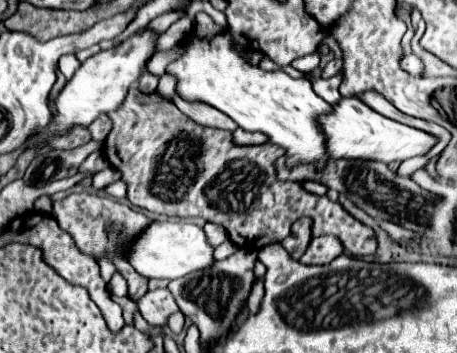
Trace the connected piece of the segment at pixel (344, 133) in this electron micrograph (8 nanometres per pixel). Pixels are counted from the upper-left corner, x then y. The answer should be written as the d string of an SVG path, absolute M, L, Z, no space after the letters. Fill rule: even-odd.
M342 98L332 108L330 114L320 118L320 126L324 134L328 134L328 148L332 158L358 158L358 160L376 160L392 164L392 162L404 162L414 156L424 156L438 142L438 138L428 132L380 116L366 104L358 102L358 98Z

